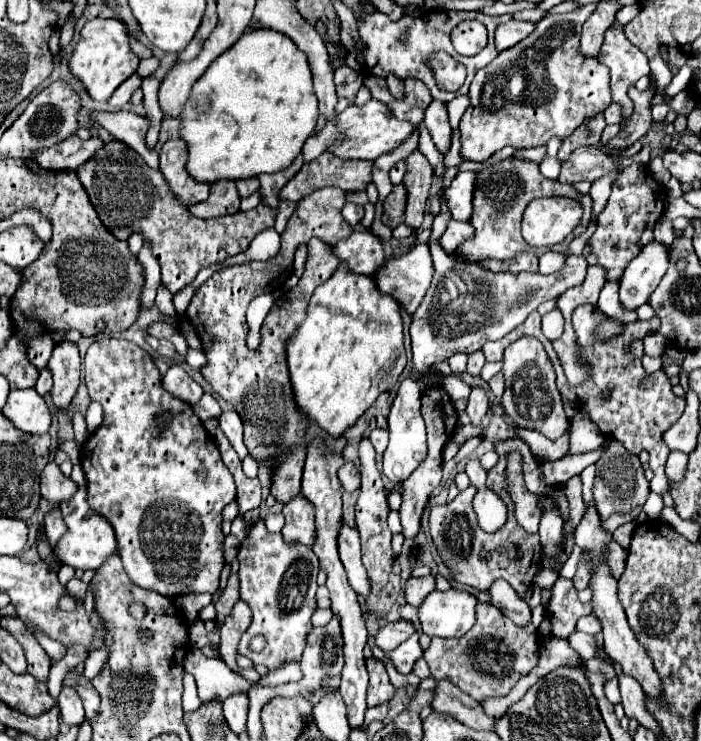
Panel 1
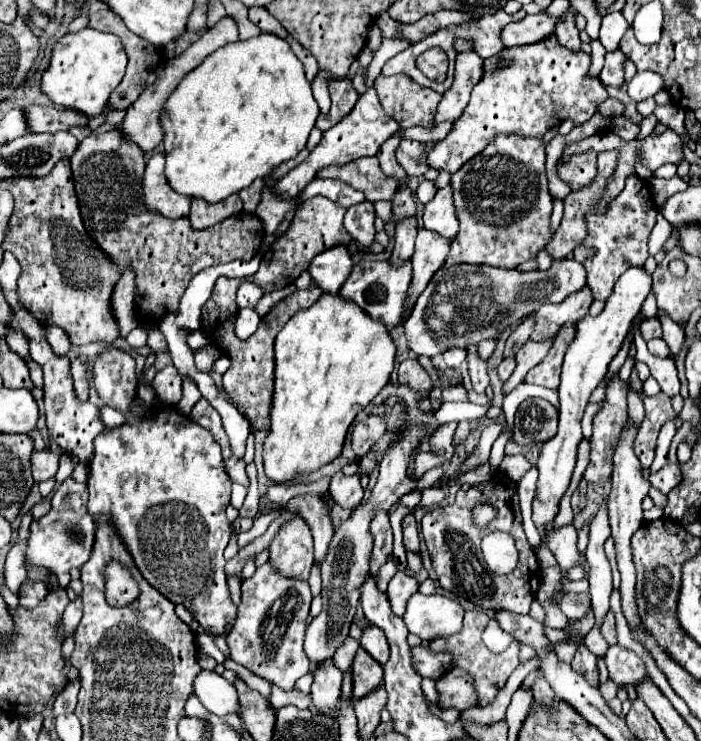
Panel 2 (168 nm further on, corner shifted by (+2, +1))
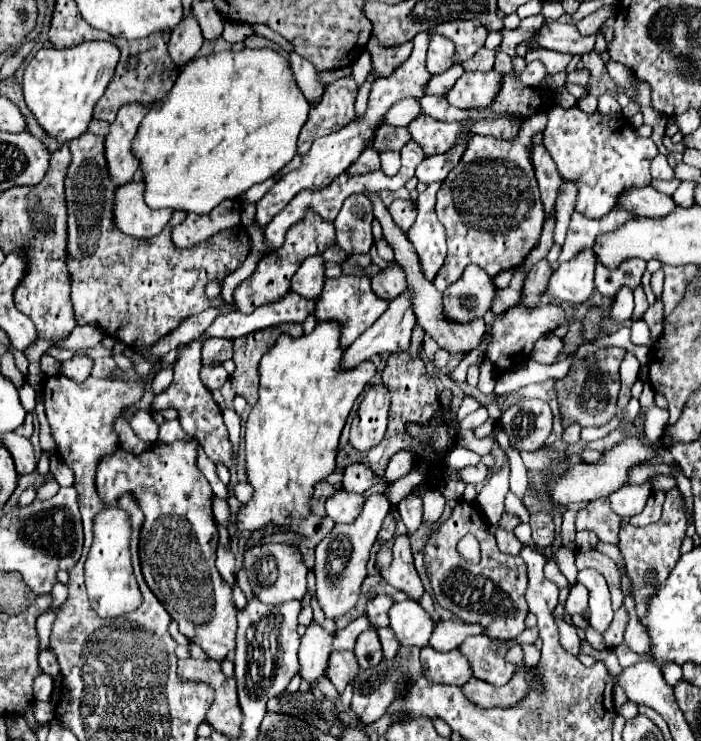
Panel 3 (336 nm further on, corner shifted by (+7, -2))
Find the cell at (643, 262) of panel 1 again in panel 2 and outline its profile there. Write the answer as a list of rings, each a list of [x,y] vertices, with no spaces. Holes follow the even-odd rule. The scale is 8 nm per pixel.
[[[631,266],[617,280],[613,294],[607,298],[603,312],[597,316],[587,314],[583,320],[577,322],[577,336],[565,354],[561,384],[559,384],[559,400],[561,400],[559,432],[551,440],[541,444],[539,460],[537,460],[539,484],[537,484],[537,494],[535,494],[535,502],[533,502],[533,522],[541,530],[545,530],[547,526],[553,524],[553,520],[559,512],[559,502],[569,486],[569,480],[571,480],[571,474],[575,468],[577,444],[583,438],[581,418],[583,418],[585,406],[589,402],[589,396],[599,386],[599,382],[605,378],[609,362],[621,350],[621,346],[631,330],[631,324],[641,310],[641,304],[645,302],[645,298],[651,292],[651,284],[653,284],[653,276],[643,266]]]

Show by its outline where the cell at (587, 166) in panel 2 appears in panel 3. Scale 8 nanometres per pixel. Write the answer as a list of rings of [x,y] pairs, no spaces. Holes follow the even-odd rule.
[[[564,181],[564,197],[556,201],[556,227],[554,227],[554,243],[562,245],[566,239],[566,229],[570,223],[570,215],[576,203],[576,185],[572,181]]]

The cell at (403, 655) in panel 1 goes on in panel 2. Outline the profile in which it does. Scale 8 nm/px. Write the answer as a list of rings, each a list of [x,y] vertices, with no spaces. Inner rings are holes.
[[[423,646],[411,648],[411,662],[413,662],[413,668],[421,676],[429,676],[433,680],[441,678],[441,674],[451,670],[449,654],[433,654],[431,650],[427,650]]]

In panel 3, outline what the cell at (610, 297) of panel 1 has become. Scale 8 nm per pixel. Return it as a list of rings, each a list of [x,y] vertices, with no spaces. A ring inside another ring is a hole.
[[[546,333],[544,337],[540,337],[536,341],[536,347],[532,351],[532,359],[538,363],[554,363],[554,359],[558,357],[558,353],[562,351],[562,343],[558,337],[552,337],[552,333]]]

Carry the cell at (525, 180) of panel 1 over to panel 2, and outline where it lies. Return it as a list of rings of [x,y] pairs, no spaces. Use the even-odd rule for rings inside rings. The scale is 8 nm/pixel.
[[[497,136],[477,158],[471,158],[451,176],[453,198],[457,206],[457,218],[461,222],[459,232],[451,244],[451,252],[445,264],[489,264],[499,268],[517,268],[519,264],[537,258],[553,240],[551,230],[551,194],[545,178],[545,148],[541,138],[515,138]]]

